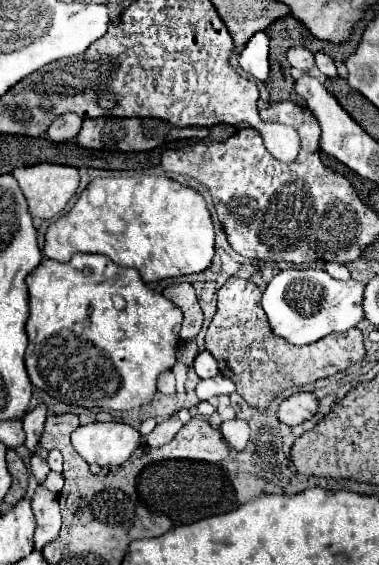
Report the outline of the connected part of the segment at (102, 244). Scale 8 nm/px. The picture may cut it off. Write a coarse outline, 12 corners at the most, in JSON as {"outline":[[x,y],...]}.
{"outline":[[168,176],[96,178],[44,256],[104,254],[144,282],[214,256],[204,198]]}

